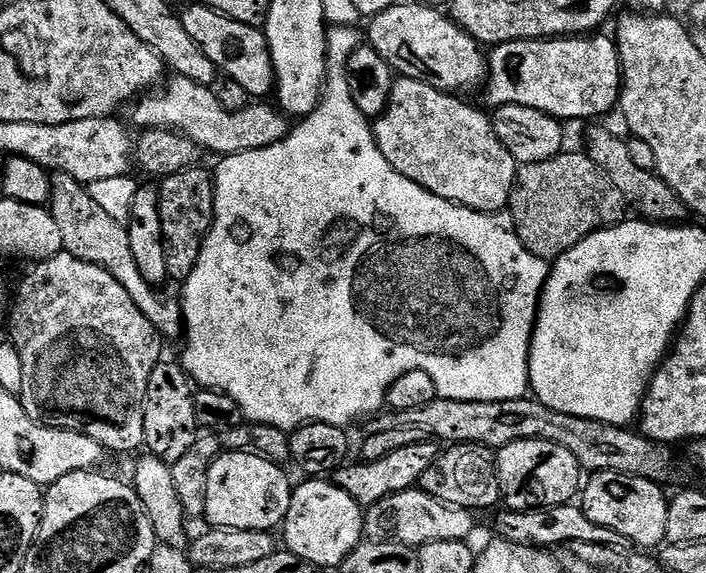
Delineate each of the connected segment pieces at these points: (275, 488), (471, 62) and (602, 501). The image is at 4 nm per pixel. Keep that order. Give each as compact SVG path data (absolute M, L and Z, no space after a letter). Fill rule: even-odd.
M221 451L213 459L206 474L205 512L203 519L209 520L212 528L230 528L238 532L272 532L284 523L290 510L293 481L288 481L285 469L266 458L254 454Z
M397 2L394 6L390 6L376 16L371 17L369 24L372 25L368 28L368 36L366 32L367 43L374 50L378 50L378 54L382 54L382 58L386 58L386 62L391 66L393 73L406 78L414 78L418 82L426 82L440 92L449 94L468 92L471 88L476 87L476 89L479 89L485 83L485 49L477 44L474 37L466 34L466 30L458 27L451 15L444 13L443 16L438 9L427 8L424 4Z
M597 472L587 477L582 488L582 507L586 518L603 528L609 528L617 537L629 540L629 545L640 550L659 549L666 540L666 514L669 497L661 485L646 478L627 476L617 472Z

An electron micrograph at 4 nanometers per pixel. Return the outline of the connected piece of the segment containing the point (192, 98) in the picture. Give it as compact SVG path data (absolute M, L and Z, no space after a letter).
M181 76L170 80L165 92L149 91L131 105L132 120L137 124L137 129L161 128L166 132L179 132L193 140L205 153L217 152L220 158L274 146L289 134L289 117L271 103L252 102L242 110L231 112L220 104L217 93L211 87L195 84Z

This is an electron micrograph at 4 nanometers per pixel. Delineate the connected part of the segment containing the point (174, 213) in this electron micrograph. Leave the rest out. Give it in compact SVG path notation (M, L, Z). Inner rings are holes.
M204 166L187 168L178 174L170 174L159 181L160 201L158 214L162 222L164 249L166 250L166 270L168 280L183 282L190 278L200 257L204 239L212 229L214 218L214 176Z

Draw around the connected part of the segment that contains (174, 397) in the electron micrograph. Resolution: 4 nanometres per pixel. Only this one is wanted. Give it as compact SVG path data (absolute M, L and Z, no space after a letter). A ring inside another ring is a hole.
M157 363L150 374L150 382L146 386L144 399L144 443L143 447L151 455L171 466L182 458L182 454L191 452L197 447L196 411L194 410L194 385L187 372L179 363Z

